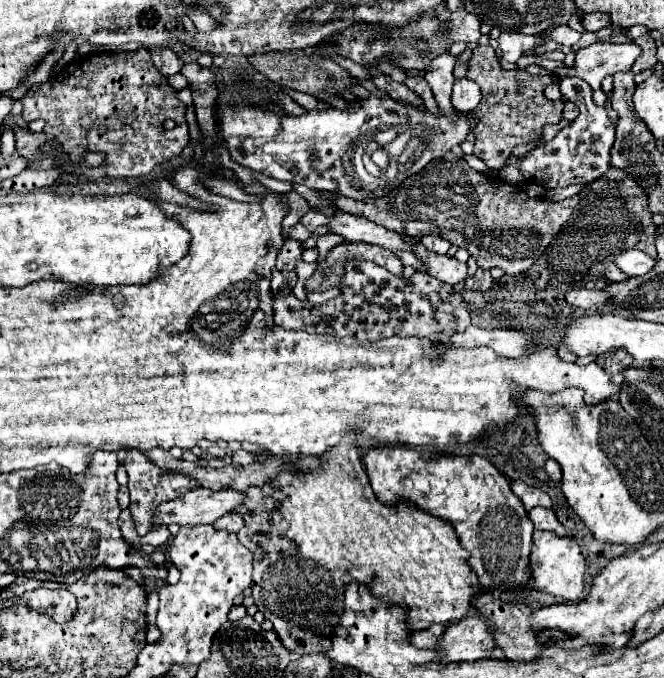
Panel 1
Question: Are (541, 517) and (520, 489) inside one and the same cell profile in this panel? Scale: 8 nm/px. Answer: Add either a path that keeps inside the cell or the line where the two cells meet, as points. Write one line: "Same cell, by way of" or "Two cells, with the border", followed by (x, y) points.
Two cells, with the border (527, 511), (529, 511), (531, 508), (536, 508), (537, 506), (553, 509)

